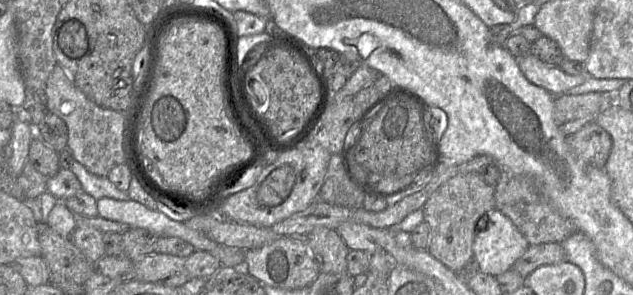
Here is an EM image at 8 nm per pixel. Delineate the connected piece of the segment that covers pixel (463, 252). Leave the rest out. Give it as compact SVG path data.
M478 172L459 174L438 187L423 206L424 221L430 227L428 252L447 268L459 272L473 257L477 221L495 209L494 187L487 185Z

